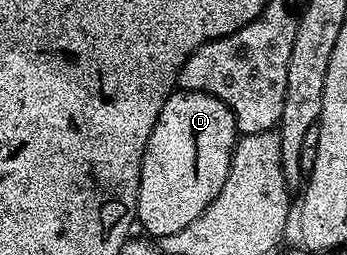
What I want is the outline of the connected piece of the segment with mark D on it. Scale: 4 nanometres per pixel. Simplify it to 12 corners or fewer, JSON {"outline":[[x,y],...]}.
{"outline":[[172,91],[149,134],[135,211],[148,237],[221,194],[235,116]]}

